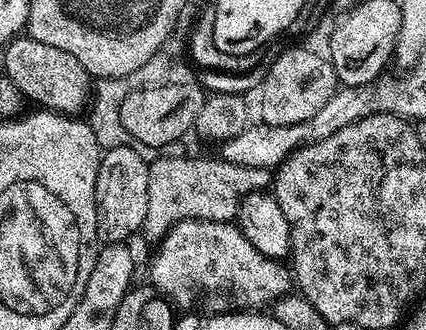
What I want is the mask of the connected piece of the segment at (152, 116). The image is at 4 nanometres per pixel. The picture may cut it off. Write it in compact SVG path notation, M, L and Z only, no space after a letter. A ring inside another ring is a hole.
M197 83L191 85L152 84L148 87L138 87L135 91L129 92L120 103L121 124L136 145L144 144L152 150L158 150L166 144L173 143L174 140L181 139L186 132L188 134L192 131L194 120L201 111L204 99L204 89Z

